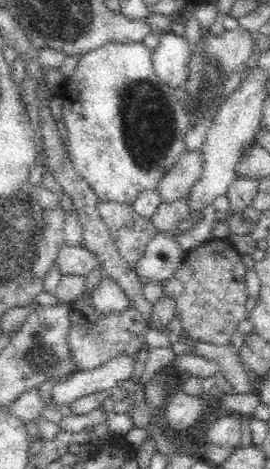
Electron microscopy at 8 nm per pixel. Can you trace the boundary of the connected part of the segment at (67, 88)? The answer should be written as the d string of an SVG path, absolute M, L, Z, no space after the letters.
M109 42L99 49L83 55L80 58L80 64L78 64L78 67L66 80L64 86L56 90L56 97L62 99L63 111L61 116L64 117L64 124L66 124L67 130L67 146L69 149L67 154L69 154L69 159L72 161L74 170L78 173L78 176L82 177L82 180L84 180L90 189L94 191L99 202L132 205L140 193L156 189L160 180L165 177L165 174L170 172L170 169L188 152L184 141L186 134L191 128L191 117L186 113L178 99L176 99L174 89L166 86L158 78L151 62L152 53L148 51L148 48L143 43Z

